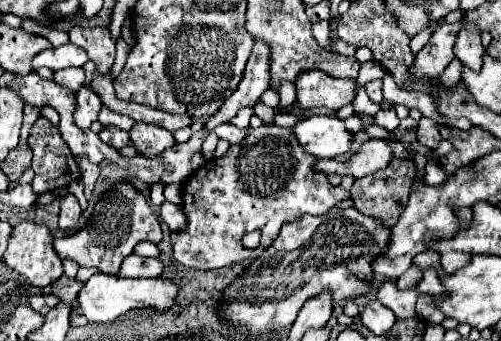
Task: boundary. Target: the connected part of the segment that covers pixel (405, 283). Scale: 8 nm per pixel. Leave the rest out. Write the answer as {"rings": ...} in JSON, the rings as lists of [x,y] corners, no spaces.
{"rings":[[[411,267],[409,271],[405,271],[395,283],[397,283],[399,289],[411,289],[411,287],[415,287],[419,283],[419,271],[417,271],[417,267]]]}

